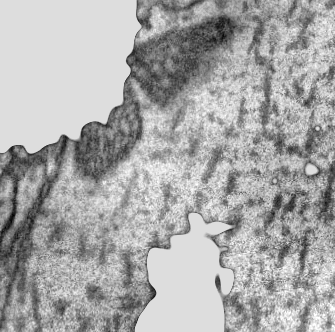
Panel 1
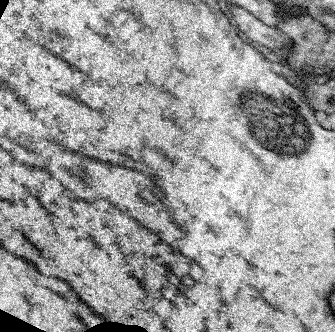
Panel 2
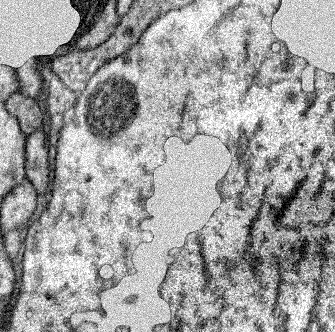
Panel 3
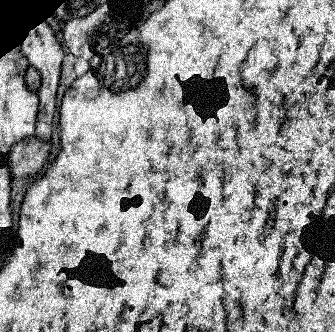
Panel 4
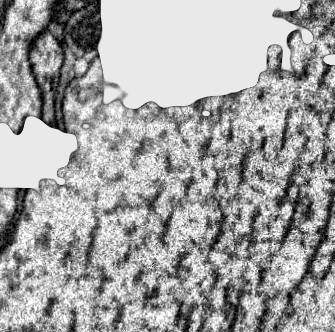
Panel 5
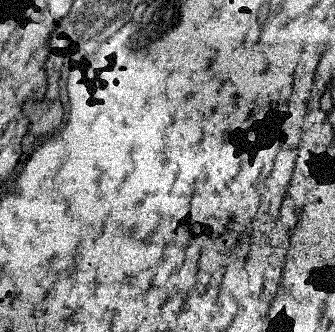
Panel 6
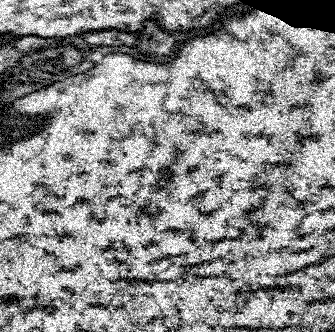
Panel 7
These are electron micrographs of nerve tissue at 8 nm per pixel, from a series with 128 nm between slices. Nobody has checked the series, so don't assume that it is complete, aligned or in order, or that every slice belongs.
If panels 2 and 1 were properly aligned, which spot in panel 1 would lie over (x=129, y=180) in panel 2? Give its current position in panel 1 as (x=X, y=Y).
(x=228, y=210)

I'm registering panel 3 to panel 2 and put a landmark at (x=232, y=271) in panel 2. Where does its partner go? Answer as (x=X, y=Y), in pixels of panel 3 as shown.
(x=259, y=96)

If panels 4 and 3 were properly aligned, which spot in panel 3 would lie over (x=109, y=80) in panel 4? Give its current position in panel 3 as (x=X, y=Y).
(x=104, y=108)

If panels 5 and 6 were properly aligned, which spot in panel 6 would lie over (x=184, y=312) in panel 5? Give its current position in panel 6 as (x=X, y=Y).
(x=174, y=303)

